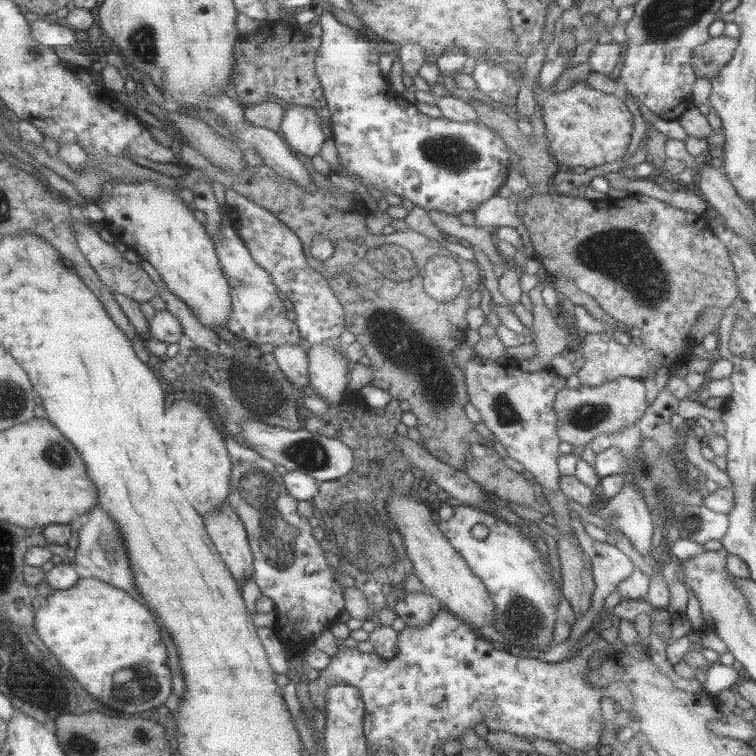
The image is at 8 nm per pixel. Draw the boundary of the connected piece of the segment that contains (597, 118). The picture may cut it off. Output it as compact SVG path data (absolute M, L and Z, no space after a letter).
M586 81L558 93L554 93L553 88L544 89L538 82L535 100L541 108L552 156L563 168L584 166L591 169L622 161L628 153L634 124L630 110L618 96L594 90Z

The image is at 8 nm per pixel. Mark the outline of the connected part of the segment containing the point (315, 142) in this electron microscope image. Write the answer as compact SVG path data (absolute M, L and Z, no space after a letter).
M293 105L287 109L283 130L288 144L310 158L320 155L328 136L324 131L320 110L308 105Z

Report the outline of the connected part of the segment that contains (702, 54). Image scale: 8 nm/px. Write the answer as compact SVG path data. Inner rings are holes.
M728 36L711 37L705 44L695 49L692 67L696 77L711 80L733 58L739 40Z

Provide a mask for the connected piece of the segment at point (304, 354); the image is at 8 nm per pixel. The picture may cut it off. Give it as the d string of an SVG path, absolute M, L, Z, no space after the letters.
M304 342L279 346L274 352L280 366L290 377L290 380L294 381L296 387L310 391L312 388L312 378L308 344Z

